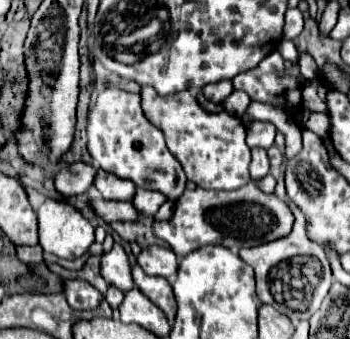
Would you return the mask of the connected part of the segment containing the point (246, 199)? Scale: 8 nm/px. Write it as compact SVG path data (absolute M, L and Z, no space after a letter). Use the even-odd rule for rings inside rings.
M253 181L235 191L207 191L207 189L185 189L185 193L175 203L175 213L169 221L155 221L153 231L157 237L167 241L177 257L203 247L203 245L223 245L231 251L241 247L263 245L291 233L295 217L291 209L279 201L273 193L263 193Z

